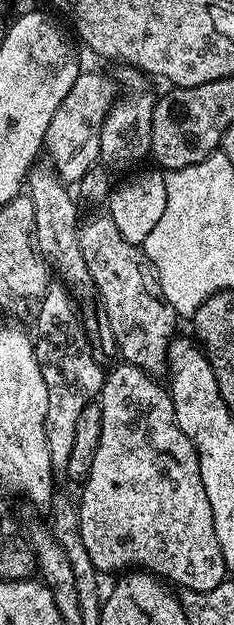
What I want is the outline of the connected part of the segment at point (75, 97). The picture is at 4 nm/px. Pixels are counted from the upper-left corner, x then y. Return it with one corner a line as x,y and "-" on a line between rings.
88,72
79,75
64,100
60,101
59,108
48,124
44,150
46,154
50,153
48,161
63,182
77,184
84,172
88,172
88,168
92,168
99,161
100,128
104,124
106,111
115,101
113,80
102,74

